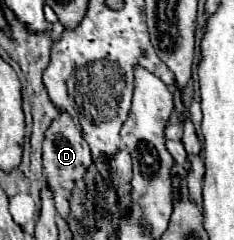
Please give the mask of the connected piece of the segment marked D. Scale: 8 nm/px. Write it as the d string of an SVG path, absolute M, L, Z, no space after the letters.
M61 111L59 117L53 119L49 129L45 131L45 141L43 141L43 183L53 191L55 207L61 217L69 215L67 199L73 189L73 183L85 175L89 165L91 165L91 151L87 141L73 123L71 115L67 111Z

